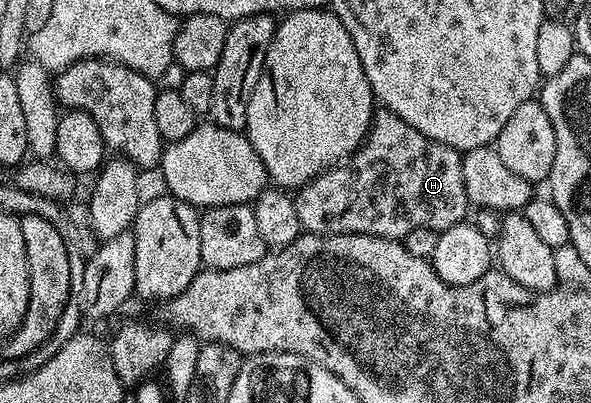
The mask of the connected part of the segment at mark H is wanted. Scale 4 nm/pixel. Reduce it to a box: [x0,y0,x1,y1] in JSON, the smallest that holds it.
[293,108,471,239]

